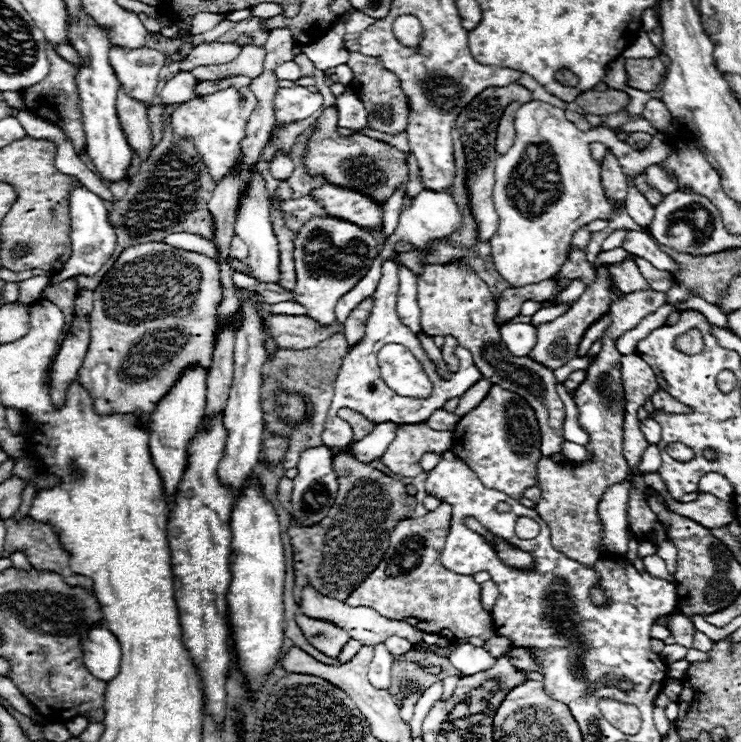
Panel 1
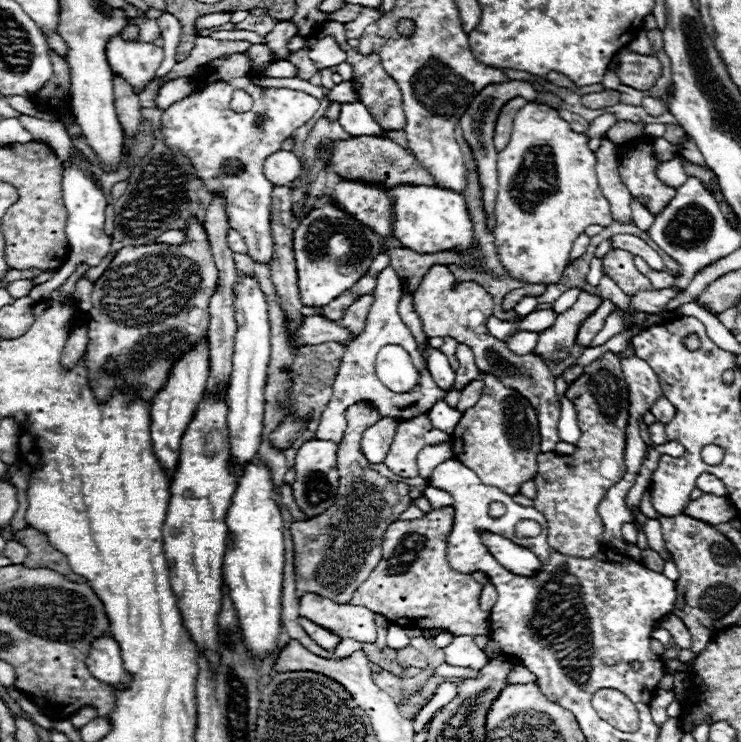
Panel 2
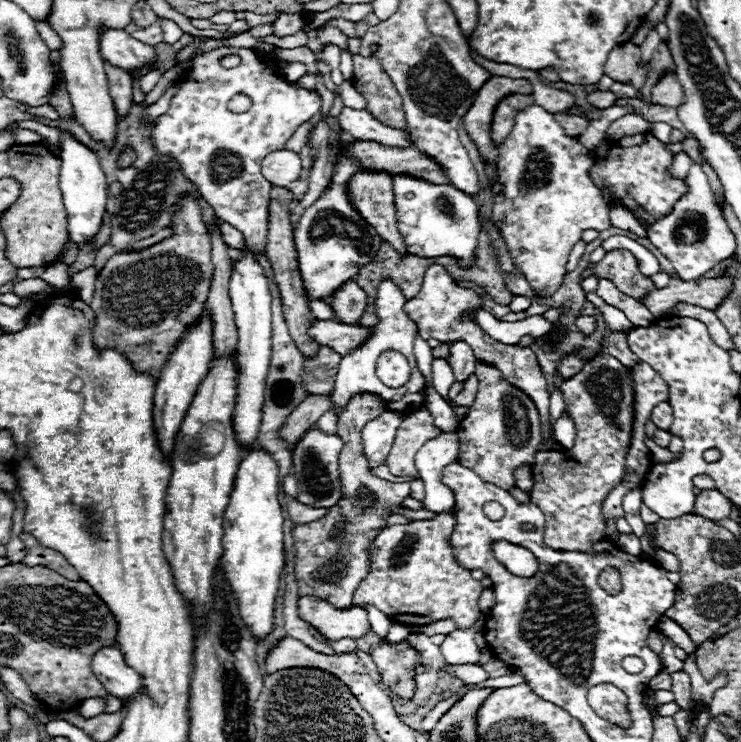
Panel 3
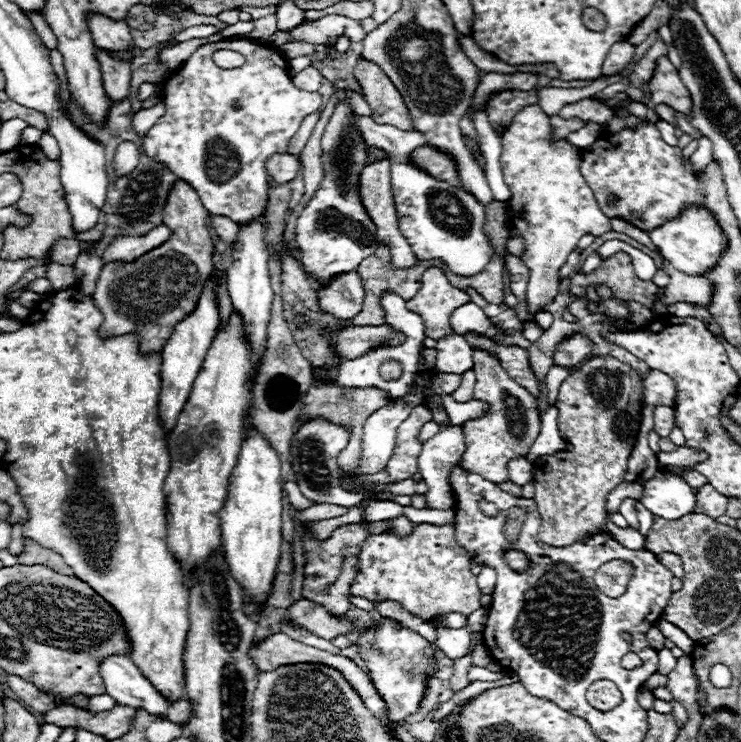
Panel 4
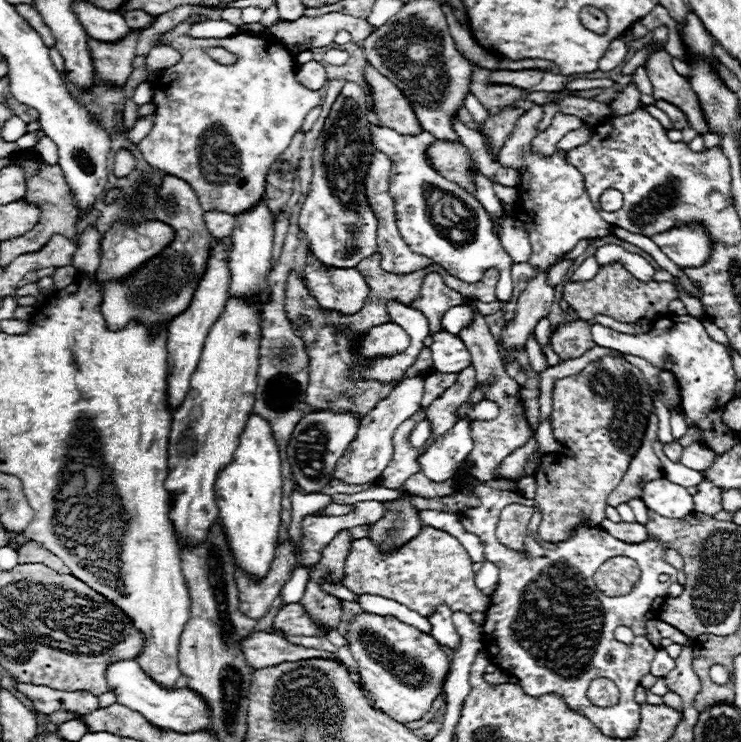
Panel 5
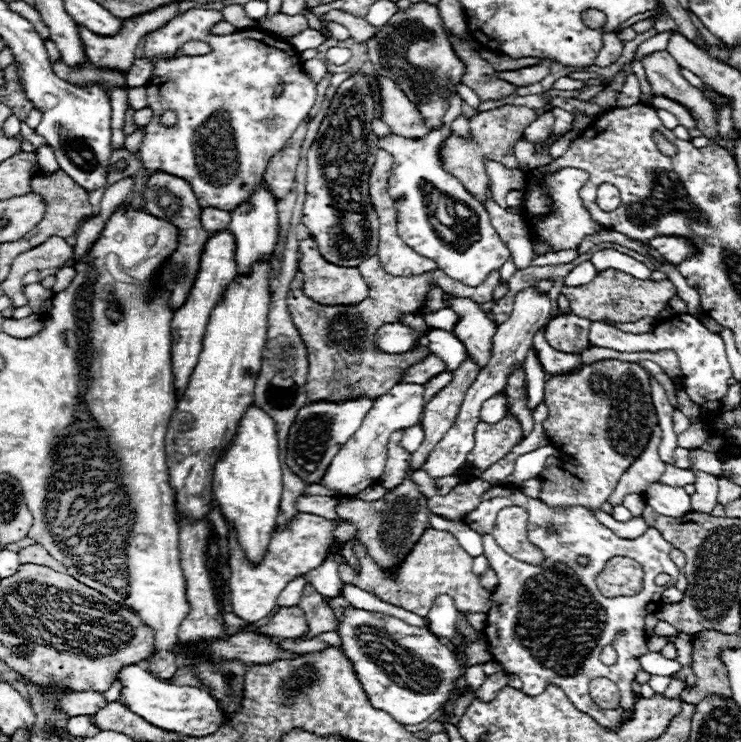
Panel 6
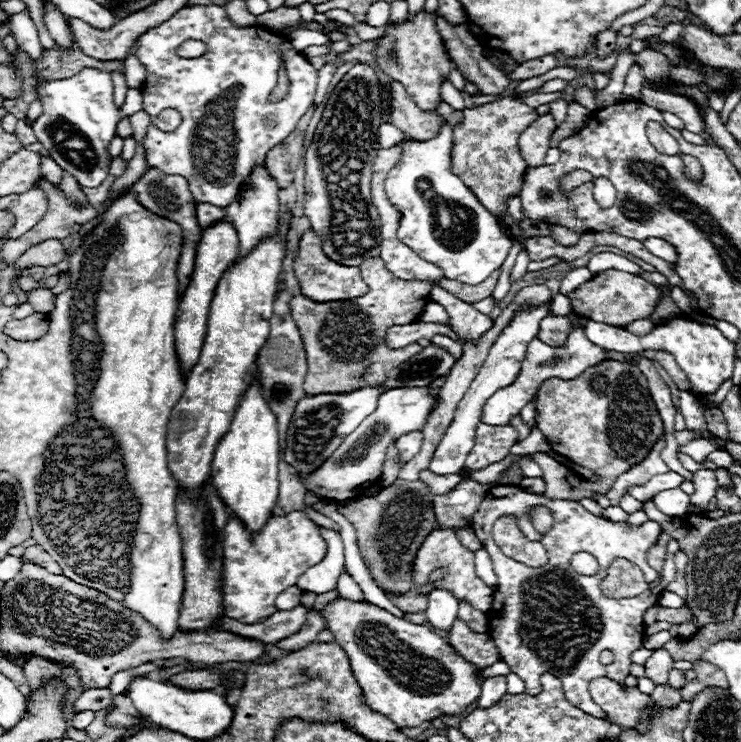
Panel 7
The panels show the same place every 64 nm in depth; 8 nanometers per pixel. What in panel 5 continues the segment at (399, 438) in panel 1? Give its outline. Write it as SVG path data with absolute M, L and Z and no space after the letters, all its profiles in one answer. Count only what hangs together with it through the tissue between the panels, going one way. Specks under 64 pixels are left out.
M418 410L410 420L406 420L394 432L394 454L392 454L390 464L382 472L382 486L384 488L398 490L412 474L416 474L420 470L420 466L418 466L418 450L412 448L408 436L414 430L414 426L418 422L422 422L424 418L426 418L426 412Z

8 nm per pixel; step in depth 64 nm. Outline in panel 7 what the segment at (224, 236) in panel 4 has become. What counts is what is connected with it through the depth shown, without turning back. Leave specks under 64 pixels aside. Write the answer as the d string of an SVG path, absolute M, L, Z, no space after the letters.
M198 204L196 206L196 218L198 218L198 224L202 228L208 228L208 226L224 220L226 212L218 206L212 206L212 204Z

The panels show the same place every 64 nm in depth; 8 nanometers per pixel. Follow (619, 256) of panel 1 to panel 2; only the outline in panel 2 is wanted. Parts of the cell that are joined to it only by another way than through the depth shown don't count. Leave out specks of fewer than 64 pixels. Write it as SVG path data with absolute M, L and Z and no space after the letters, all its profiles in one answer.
M592 258L592 262L590 262L590 272L586 274L586 280L592 286L597 286L600 278L602 278L602 260L604 258Z

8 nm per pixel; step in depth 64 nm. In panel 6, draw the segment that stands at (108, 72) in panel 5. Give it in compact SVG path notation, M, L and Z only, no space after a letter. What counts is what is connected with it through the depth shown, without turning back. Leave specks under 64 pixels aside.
M170 4L170 6L158 8L156 12L140 14L136 20L124 20L122 30L120 30L116 36L110 36L110 38L98 36L98 34L94 34L94 32L90 32L90 30L86 30L86 28L80 26L80 38L82 38L82 42L84 42L84 50L86 50L88 60L90 60L94 66L98 66L98 68L120 70L120 72L124 72L124 74L130 72L130 68L132 68L132 64L134 64L134 50L136 50L138 42L142 40L142 36L146 36L148 32L152 32L152 30L160 28L162 24L166 24L166 22L174 16L176 10L178 10L178 4Z

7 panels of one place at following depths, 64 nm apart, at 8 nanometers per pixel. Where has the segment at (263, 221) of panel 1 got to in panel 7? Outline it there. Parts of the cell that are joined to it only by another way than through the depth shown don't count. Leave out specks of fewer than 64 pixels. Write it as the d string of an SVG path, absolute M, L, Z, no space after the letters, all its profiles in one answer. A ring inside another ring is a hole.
M186 6L178 10L170 20L150 28L138 38L136 58L146 66L148 74L142 84L144 110L152 118L144 140L148 168L184 176L190 182L188 186L196 202L214 204L218 208L230 206L230 202L240 196L242 186L250 178L250 172L264 162L270 148L278 146L282 140L286 140L286 136L290 136L298 120L312 106L318 82L318 72L298 50L294 50L290 40L260 26L234 26L226 16L224 6ZM188 38L202 40L208 46L208 52L200 58L176 56L176 48ZM280 64L284 64L288 72L290 90L284 100L272 104L268 102L268 96L276 86L276 72L280 70ZM166 108L174 108L182 116L182 124L174 132L160 132L154 124L154 118Z

